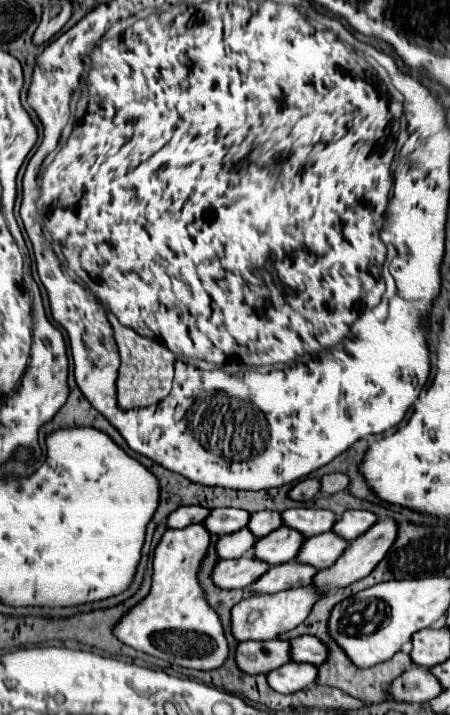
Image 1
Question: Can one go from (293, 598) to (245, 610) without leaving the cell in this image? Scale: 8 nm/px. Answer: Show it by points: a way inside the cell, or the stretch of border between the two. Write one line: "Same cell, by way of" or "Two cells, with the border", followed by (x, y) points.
Same cell, by way of (271, 604)

